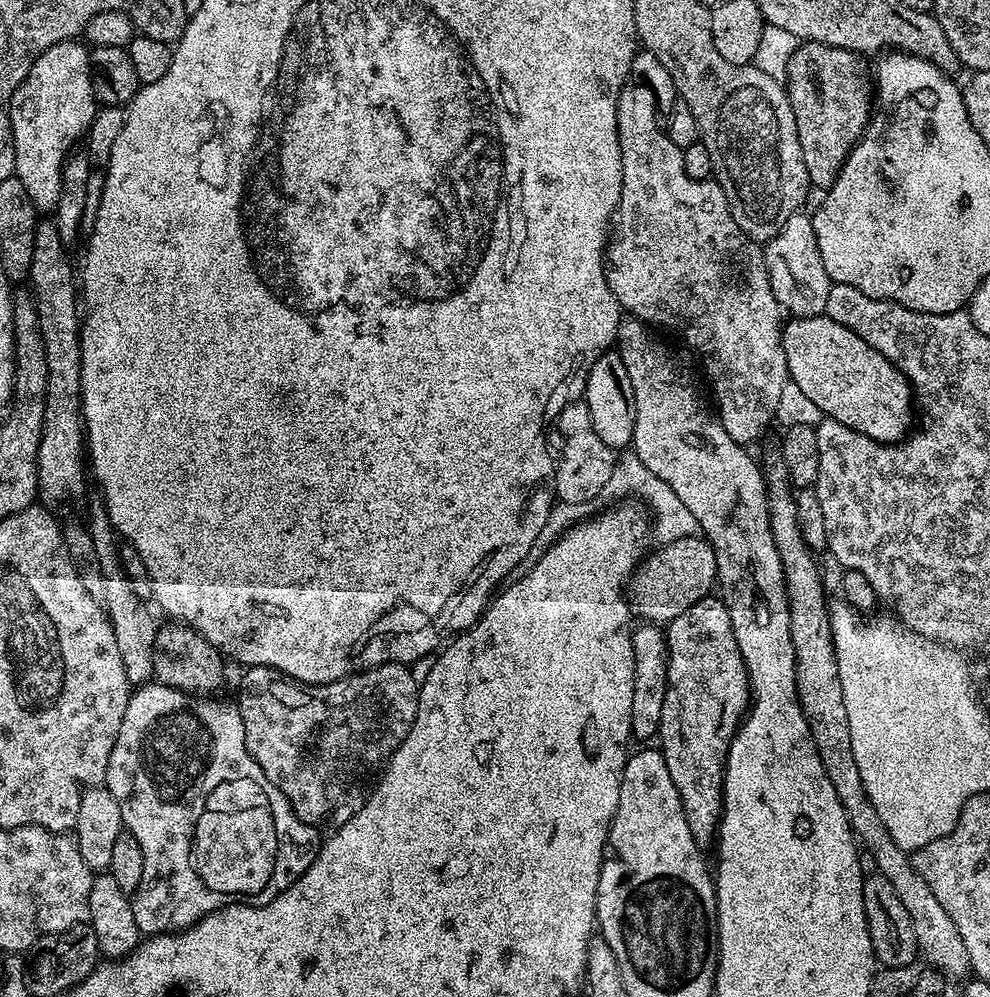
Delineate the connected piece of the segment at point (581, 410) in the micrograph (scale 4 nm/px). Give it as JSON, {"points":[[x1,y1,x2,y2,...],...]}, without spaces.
{"points":[[582,398,573,399,555,417,556,428,564,441,560,444,560,456,555,461,556,494,561,504,588,504,597,495,603,493,606,482,618,459,617,453,594,431,594,422,590,422,588,404]]}

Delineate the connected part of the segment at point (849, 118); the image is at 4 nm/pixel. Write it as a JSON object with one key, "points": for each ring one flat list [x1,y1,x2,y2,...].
{"points":[[813,40,800,42,789,60,786,91,798,126,802,162,806,162,808,182,813,189,832,187,850,150,870,123,874,84,863,76,864,64,860,60,863,59,850,50,831,48]]}

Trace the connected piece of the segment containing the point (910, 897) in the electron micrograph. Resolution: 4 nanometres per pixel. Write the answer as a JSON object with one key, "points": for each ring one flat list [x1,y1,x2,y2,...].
{"points":[[779,451,766,453,764,460,762,456,762,464,764,480,768,484,768,513,774,546,778,546,778,554,784,563,784,584,788,587,790,634,794,638,796,651,796,685,800,691,800,705,814,738,814,746,822,758,822,766,826,766,826,775,830,782,834,782,842,806,848,811,853,833,867,852,874,854,876,872,887,878,890,886,894,886,894,891,898,893,902,906,906,906,906,914,910,914,910,926,914,926,919,955,931,967,943,972,949,981,963,981,963,976,970,972,970,954,966,954,966,945,962,943,962,934,958,934,958,926,954,926,942,902,934,898,934,890,926,886,926,878,922,878,922,874,918,874,912,865,912,856,903,852,898,842,890,838,890,830,886,830,882,818,878,818,878,810,874,810,874,804,862,786,862,774,858,774,858,762,854,762,854,746,850,742,850,721,846,714,846,698,842,698,842,678,838,678,841,661,836,657,832,616,828,613,824,580,816,565,817,557,804,541,792,481,788,479,788,471]]}

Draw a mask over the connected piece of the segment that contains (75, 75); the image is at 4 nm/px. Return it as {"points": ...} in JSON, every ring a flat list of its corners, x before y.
{"points":[[79,39,63,40,46,50,30,66,30,74,14,90,6,102,10,126,14,130,14,154,16,155,16,177,26,186,30,202,34,202,37,213,48,214,55,209,58,194,62,194,62,170,76,140,85,139,88,127,96,119,98,101,92,95,92,65,90,52]]}

